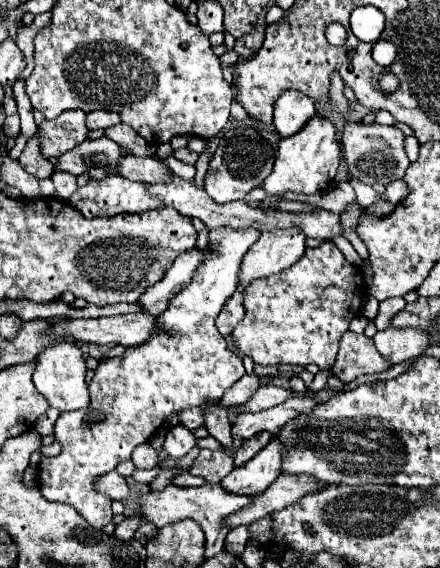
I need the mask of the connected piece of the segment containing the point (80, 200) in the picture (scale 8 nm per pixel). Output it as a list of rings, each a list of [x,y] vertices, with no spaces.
[[[108,174],[102,180],[90,180],[86,186],[78,188],[70,200],[74,210],[78,210],[84,218],[98,218],[98,216],[116,216],[122,212],[134,214],[134,212],[144,212],[144,210],[152,210],[152,208],[160,208],[160,200],[152,200],[152,196],[146,194],[146,188],[142,182],[130,182],[124,180],[122,176],[116,174]]]

